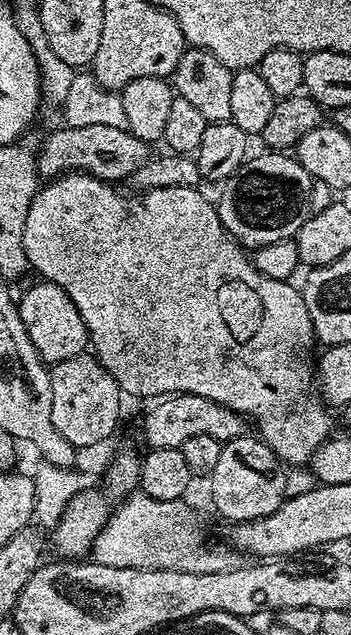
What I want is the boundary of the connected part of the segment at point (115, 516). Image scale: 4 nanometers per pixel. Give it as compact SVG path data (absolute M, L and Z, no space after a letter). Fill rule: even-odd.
M142 492L129 494L113 509L107 525L92 545L91 561L106 568L181 570L190 574L213 574L229 569L233 565L231 556L200 539L186 503L154 500Z

